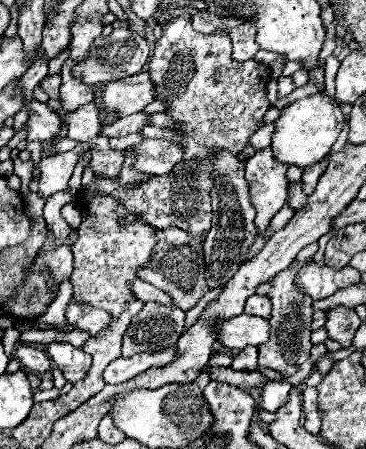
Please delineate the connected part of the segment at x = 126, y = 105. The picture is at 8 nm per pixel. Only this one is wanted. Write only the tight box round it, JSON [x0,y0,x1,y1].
[103,72,157,116]

